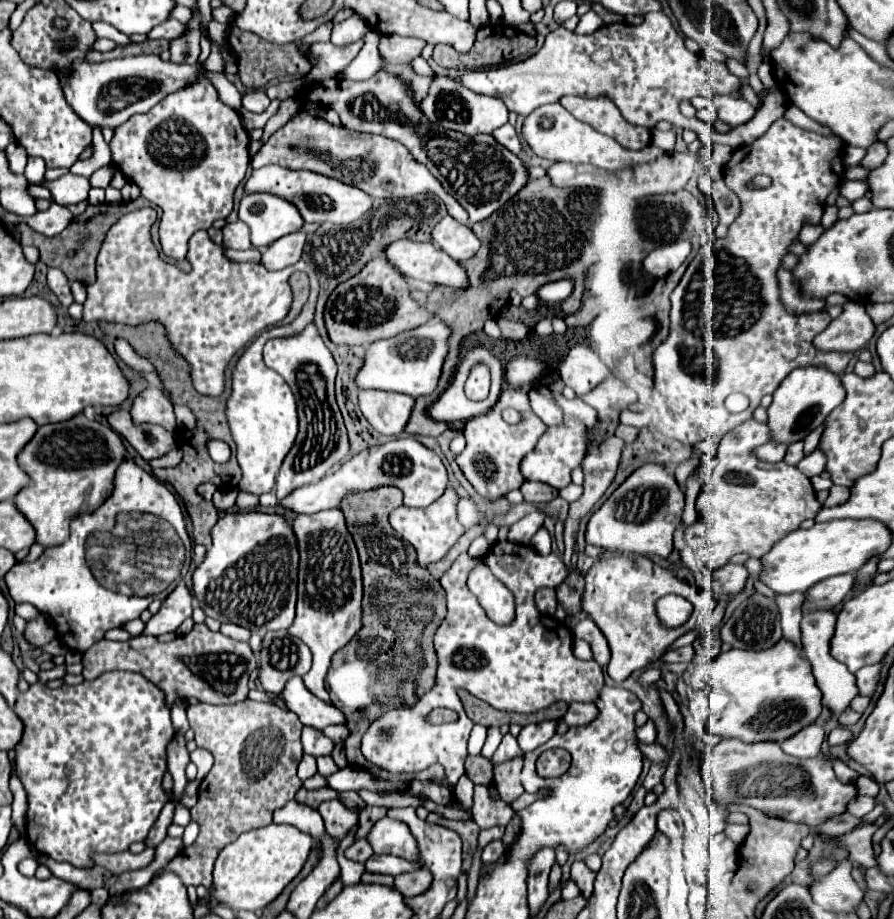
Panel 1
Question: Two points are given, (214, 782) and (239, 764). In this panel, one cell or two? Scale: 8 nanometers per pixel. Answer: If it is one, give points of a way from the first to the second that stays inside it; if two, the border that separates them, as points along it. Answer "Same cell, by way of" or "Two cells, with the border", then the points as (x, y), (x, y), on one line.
Same cell, by way of (225, 768)

